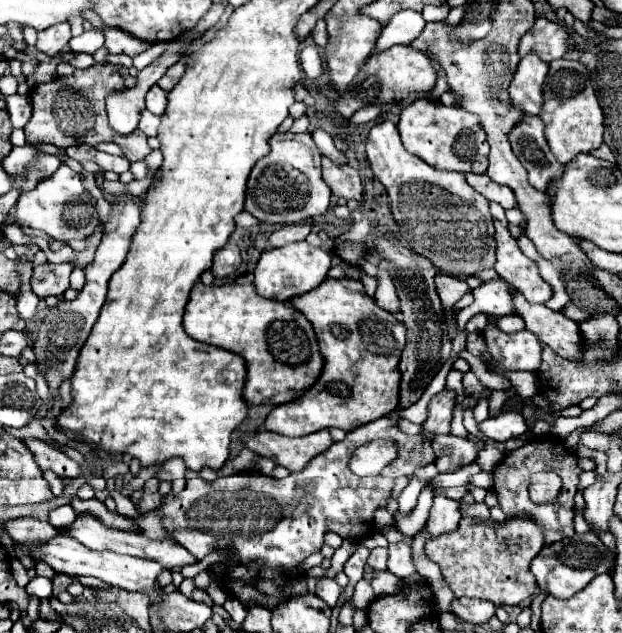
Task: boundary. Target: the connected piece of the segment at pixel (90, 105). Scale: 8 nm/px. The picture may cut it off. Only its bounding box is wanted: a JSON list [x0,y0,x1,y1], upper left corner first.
[26,64,150,160]

